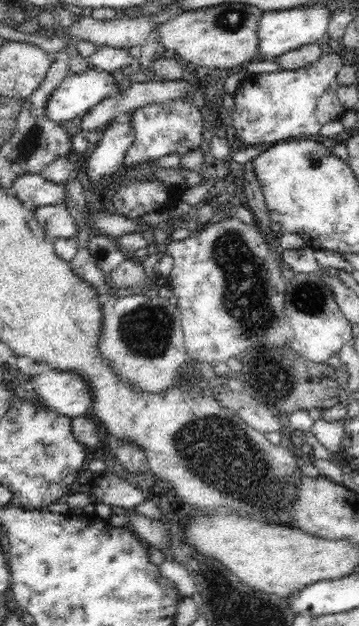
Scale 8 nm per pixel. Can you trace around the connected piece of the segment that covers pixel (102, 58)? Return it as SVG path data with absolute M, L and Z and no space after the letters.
M109 46L98 47L98 51L87 58L88 66L92 69L104 70L118 75L118 70L131 66L133 72L156 74L149 68L141 68L138 59L134 59L128 50L115 49Z

